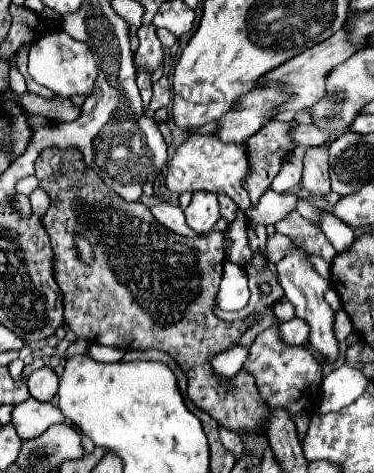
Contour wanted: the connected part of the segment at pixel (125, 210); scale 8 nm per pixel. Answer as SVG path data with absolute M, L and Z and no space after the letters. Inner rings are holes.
M44 148L36 158L36 178L40 188L52 198L52 206L42 218L42 224L50 236L52 250L56 256L56 278L64 292L64 320L70 324L78 338L90 342L118 346L118 348L138 348L138 350L164 350L168 352L188 376L190 400L204 412L208 412L220 426L236 434L264 434L264 422L270 410L258 402L258 390L254 388L254 378L246 372L238 372L232 378L232 390L226 392L218 384L208 358L216 352L230 350L232 344L252 326L248 322L226 322L214 316L214 296L224 270L224 234L210 232L198 238L186 238L170 232L150 214L150 210L140 202L126 202L116 192L112 192L100 178L90 170L82 154L76 148ZM74 234L86 234L94 242L98 258L94 266L82 266L74 258Z

